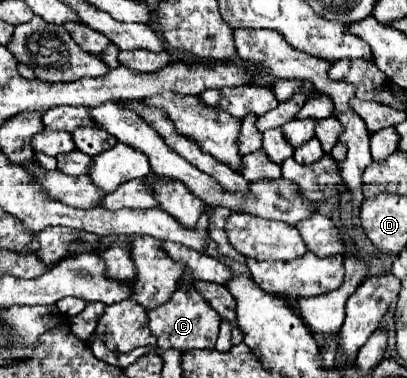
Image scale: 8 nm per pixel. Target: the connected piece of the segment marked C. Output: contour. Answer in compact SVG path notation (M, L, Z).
M178 287L168 303L148 311L148 319L150 319L150 331L158 337L158 347L162 349L176 347L182 351L214 349L218 339L218 327L222 323L218 313L200 295L196 295L192 287L184 287L184 289Z

